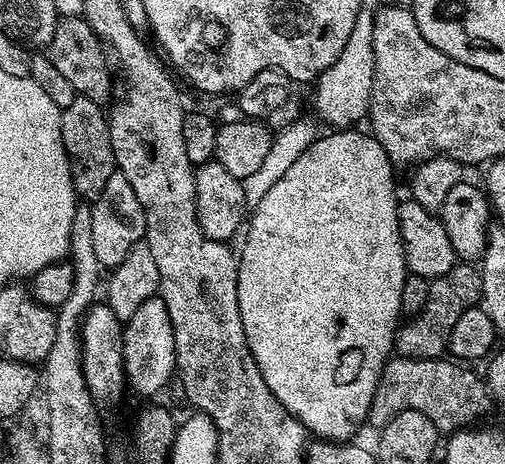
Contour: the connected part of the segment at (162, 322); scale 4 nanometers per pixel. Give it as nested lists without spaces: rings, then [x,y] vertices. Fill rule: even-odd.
[[[161,297],[144,300],[132,316],[125,319],[122,331],[124,340],[124,360],[126,361],[126,380],[131,391],[138,394],[158,394],[176,374],[178,357],[172,320],[168,320],[168,308]]]

